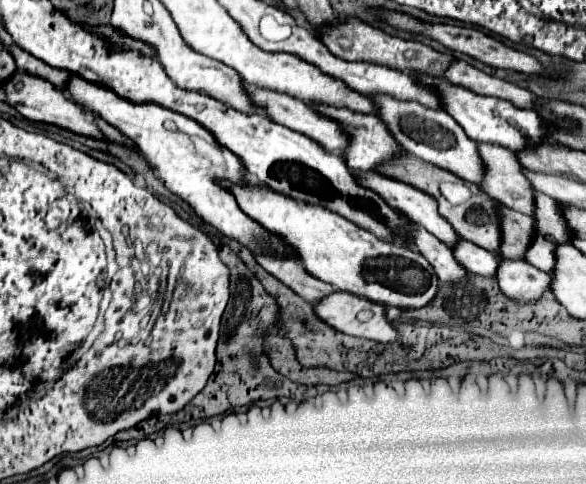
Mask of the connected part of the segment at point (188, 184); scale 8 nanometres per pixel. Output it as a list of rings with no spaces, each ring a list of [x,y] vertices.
[[[71,74],[71,78],[65,82],[65,92],[77,106],[89,112],[97,112],[105,122],[109,122],[123,136],[127,136],[139,148],[145,162],[155,170],[163,186],[171,194],[185,200],[203,222],[217,228],[223,236],[241,242],[253,254],[281,256],[291,260],[299,258],[297,250],[291,248],[283,238],[271,234],[259,222],[243,214],[229,186],[249,184],[249,180],[245,178],[245,166],[241,158],[235,156],[231,150],[223,148],[205,126],[165,106],[157,106],[155,102],[129,102],[127,98],[117,96],[111,88],[89,82],[79,74]]]

